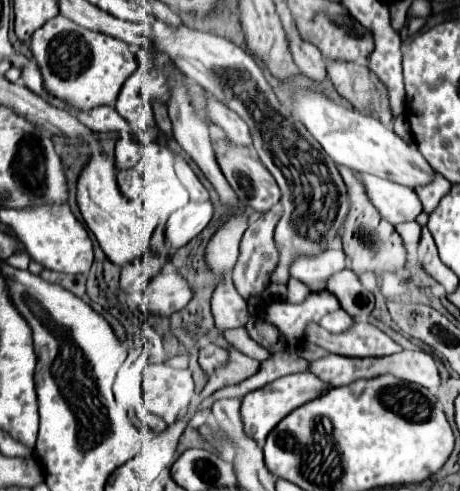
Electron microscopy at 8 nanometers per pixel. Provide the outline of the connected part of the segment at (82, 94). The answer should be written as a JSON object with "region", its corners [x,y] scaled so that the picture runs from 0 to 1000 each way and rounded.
{"region":[[[122,33],[117,41],[104,41],[87,61],[78,61],[65,98],[91,143],[100,183],[113,196],[152,208],[170,224],[248,212],[265,171],[300,138],[296,114],[283,106],[274,86],[222,65],[178,57],[139,33]]]}

